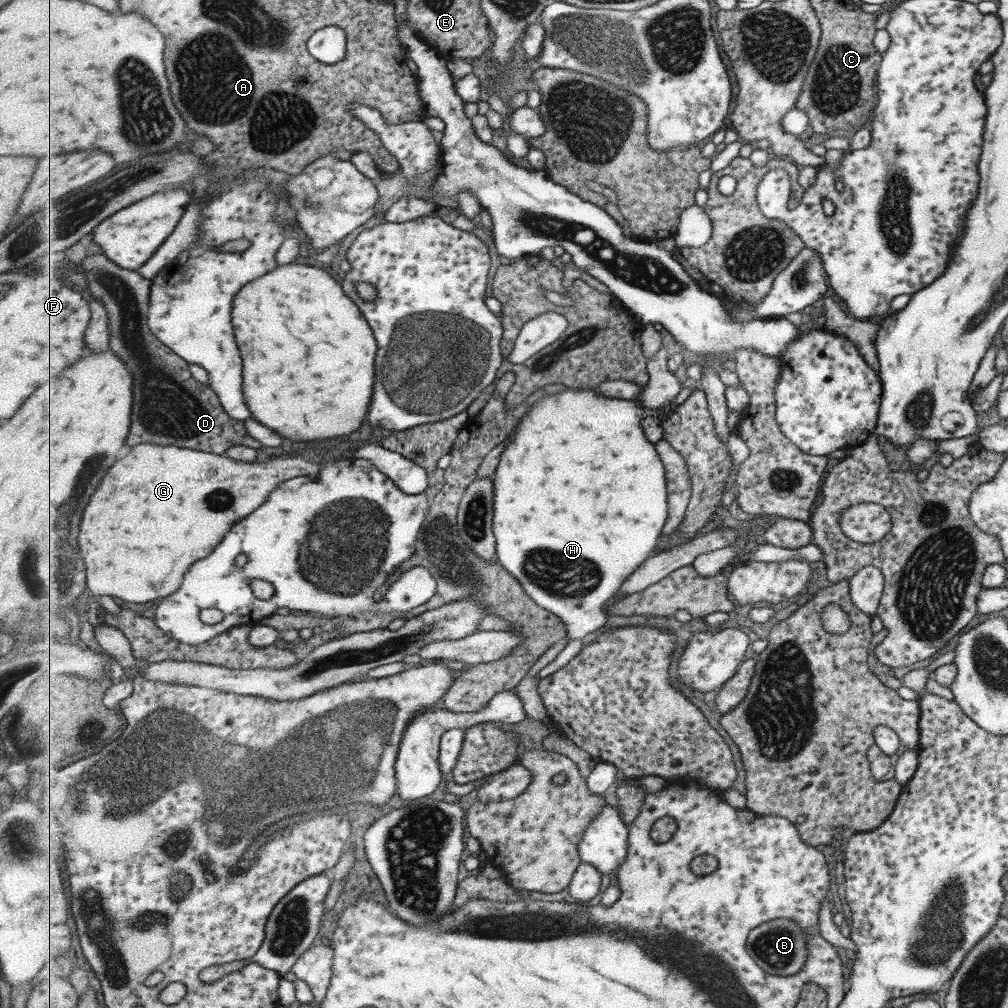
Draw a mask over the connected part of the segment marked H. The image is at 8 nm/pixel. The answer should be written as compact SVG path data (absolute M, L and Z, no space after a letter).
M567 387L564 391L543 397L530 408L530 411L515 428L517 430L517 432L513 432L515 438L513 438L513 434L510 436L510 441L501 454L499 466L493 476L495 491L495 520L493 522L495 522L495 536L497 536L496 556L499 556L497 559L499 562L503 562L503 566L507 566L507 570L511 570L511 574L515 574L515 578L519 578L519 582L523 582L523 588L527 594L531 594L530 597L539 606L562 618L569 629L569 641L583 638L583 636L591 634L593 630L614 624L613 621L607 619L606 612L603 611L603 604L609 598L613 598L613 595L617 594L634 572L655 555L658 542L664 534L665 522L670 516L668 480L665 476L666 466L655 443L647 440L646 429L642 423L645 417L661 418L661 414L661 409L645 407L635 400L609 398L598 393L595 389Z

